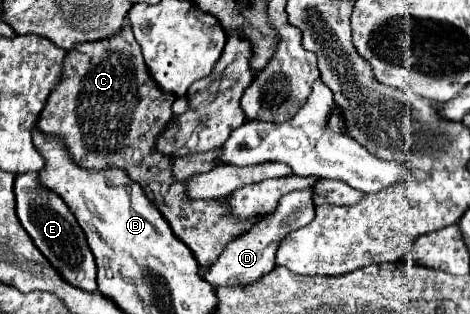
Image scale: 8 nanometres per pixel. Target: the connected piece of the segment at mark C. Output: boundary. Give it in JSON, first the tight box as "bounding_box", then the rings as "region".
{"bounding_box":[38,25,258,267],"region":[[[124,25],[116,35],[108,37],[108,39],[100,39],[96,43],[78,43],[72,51],[66,51],[60,83],[56,83],[56,87],[52,89],[46,109],[40,115],[38,127],[40,127],[40,131],[50,133],[50,135],[62,135],[68,143],[68,149],[70,149],[74,161],[82,167],[88,167],[88,169],[122,167],[144,189],[146,197],[156,205],[156,209],[162,213],[162,217],[170,223],[174,235],[190,247],[190,251],[194,253],[198,263],[202,267],[210,267],[218,259],[220,251],[224,251],[226,243],[230,243],[230,239],[248,231],[252,227],[252,223],[258,221],[258,217],[250,219],[250,221],[234,221],[228,217],[228,211],[224,209],[222,201],[220,203],[218,203],[218,199],[192,201],[186,197],[184,181],[188,177],[192,177],[194,173],[204,173],[204,171],[210,171],[214,165],[218,165],[216,163],[218,149],[204,153],[202,165],[186,165],[186,167],[172,167],[174,159],[168,155],[162,155],[154,149],[156,137],[160,135],[164,125],[174,117],[170,111],[170,105],[174,99],[176,97],[172,97],[170,93],[162,93],[160,87],[156,87],[156,83],[150,77],[148,67],[142,59],[140,45],[136,43],[136,39],[132,35],[132,27]]]}

